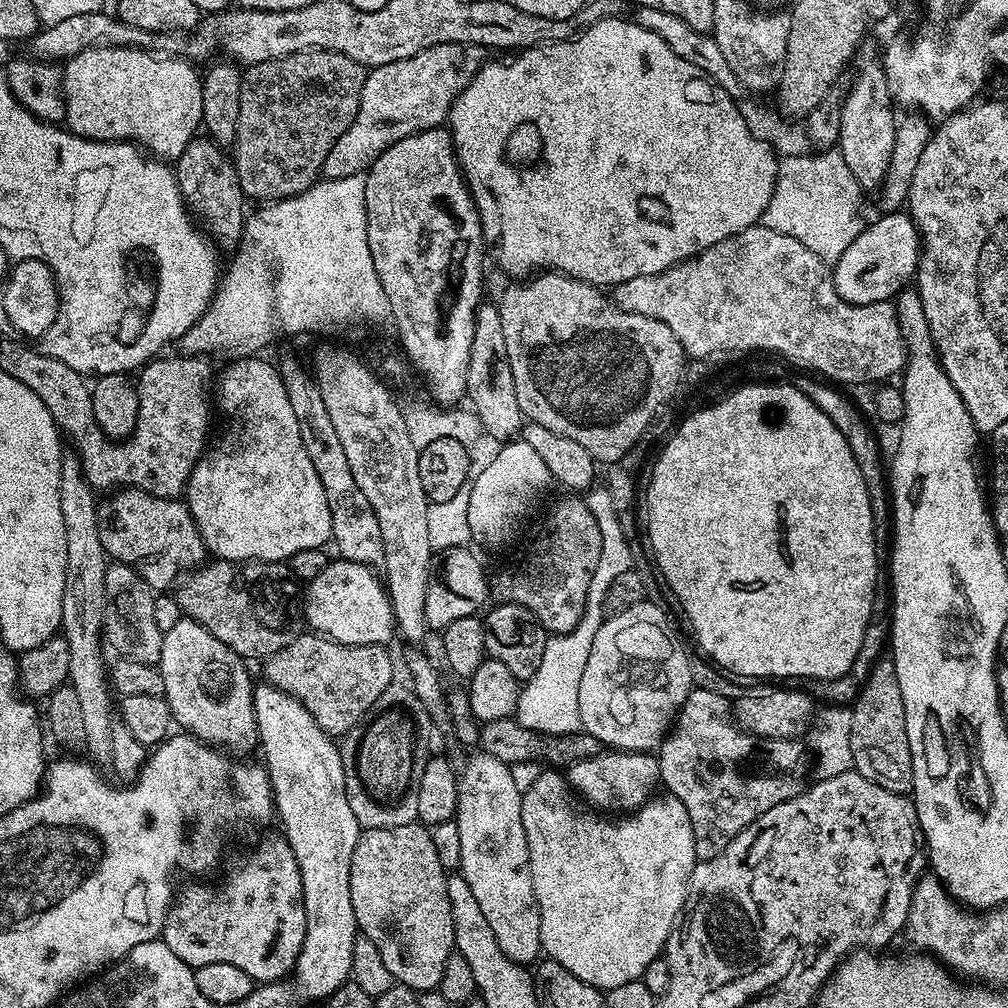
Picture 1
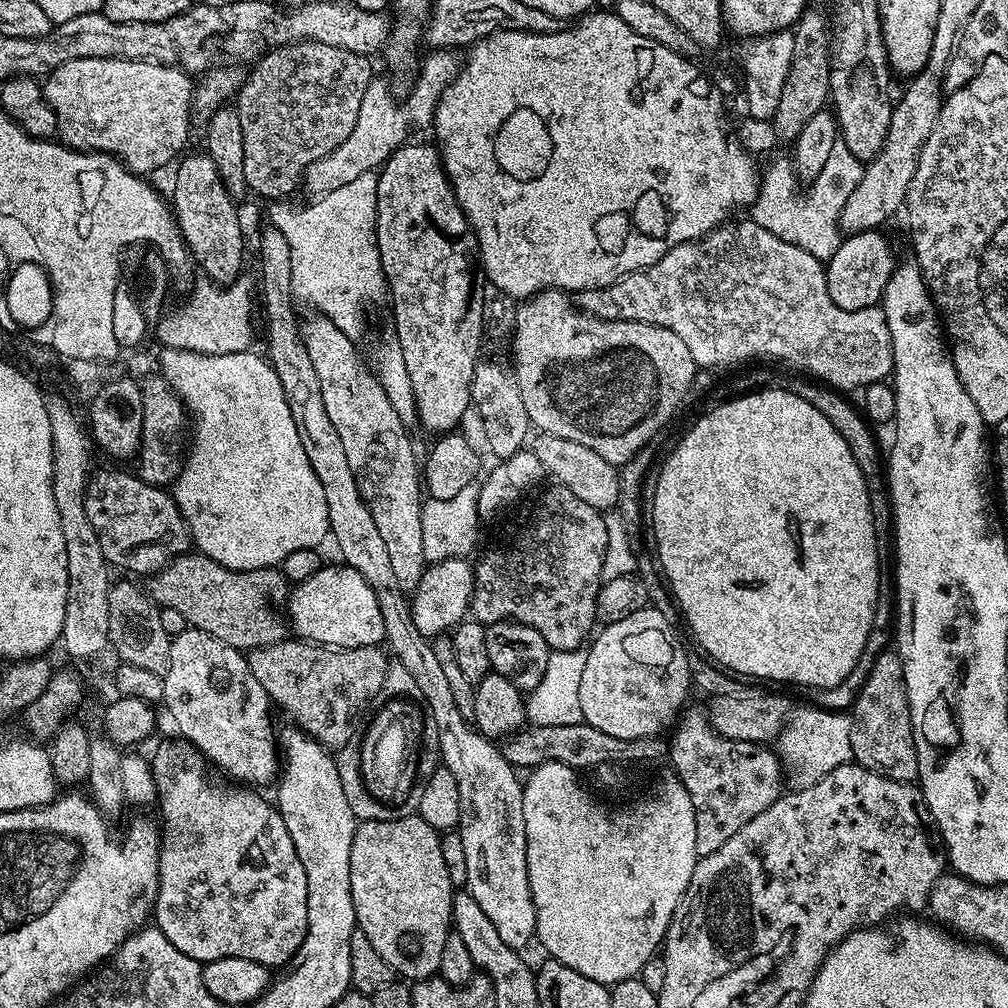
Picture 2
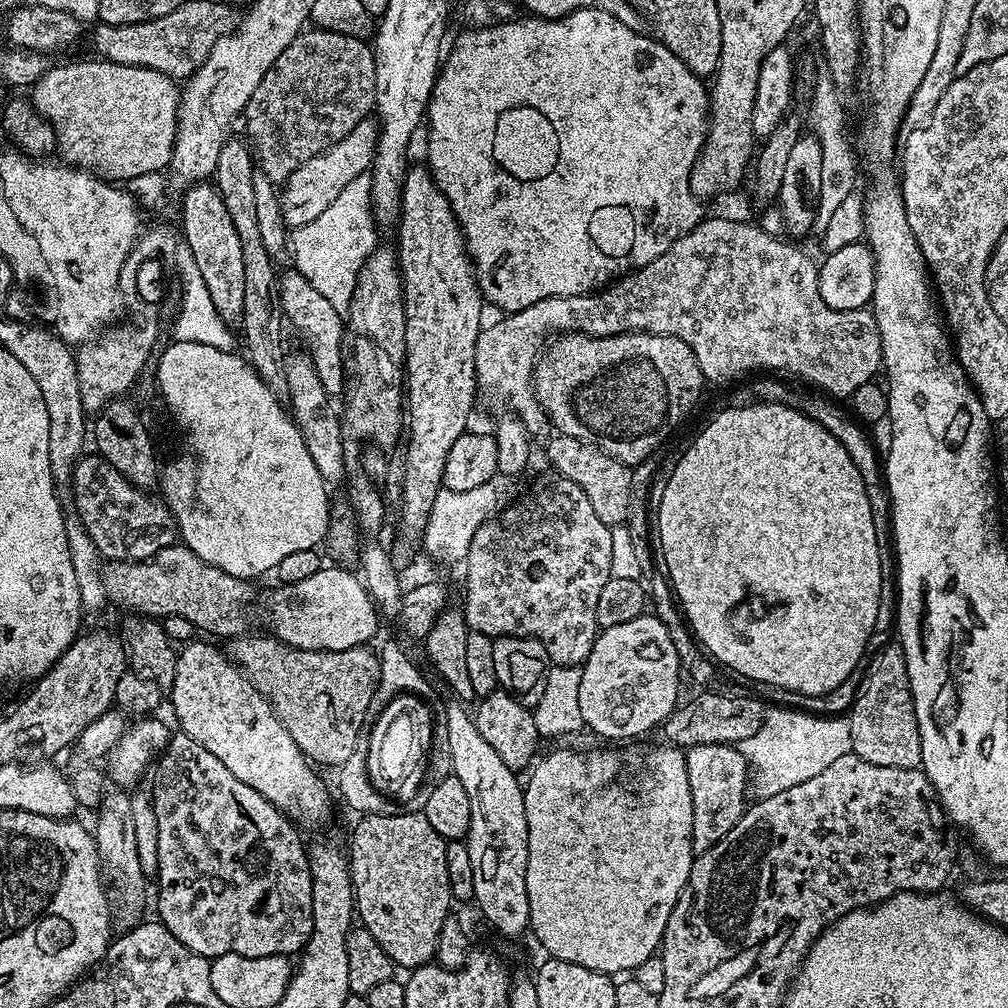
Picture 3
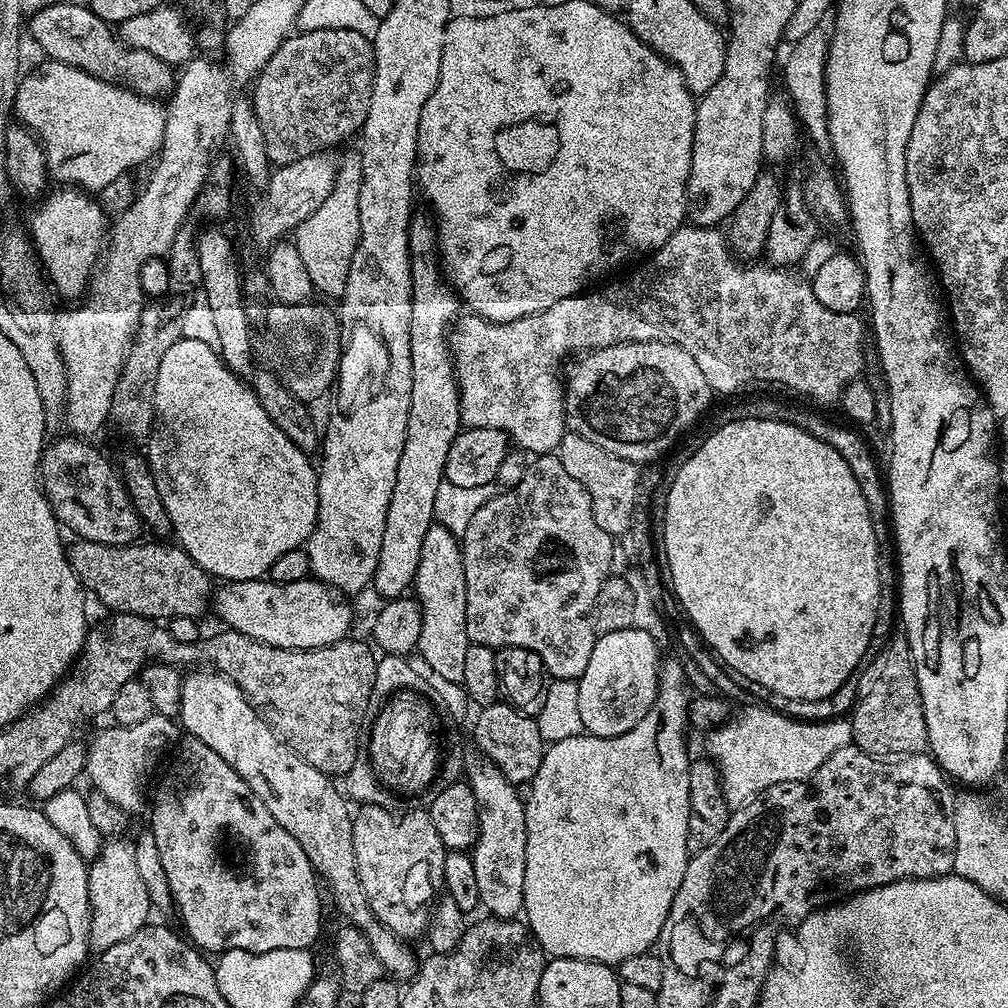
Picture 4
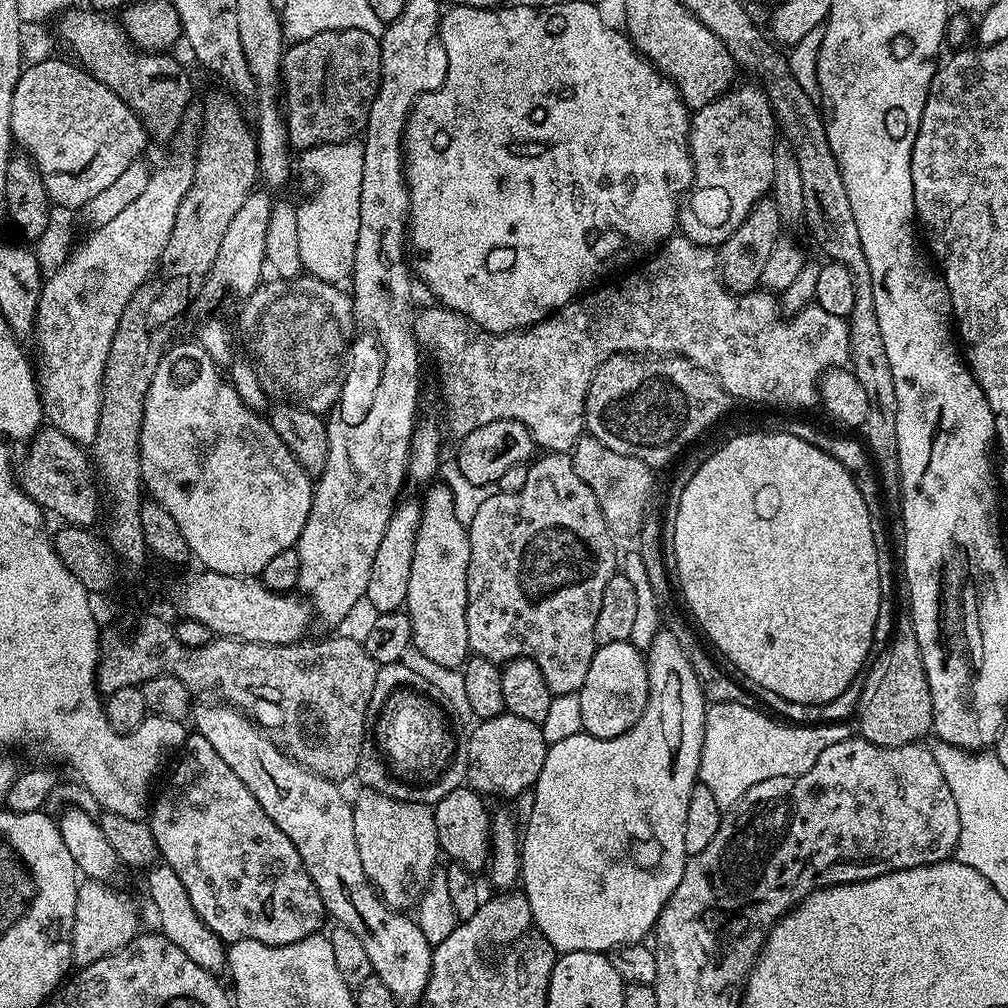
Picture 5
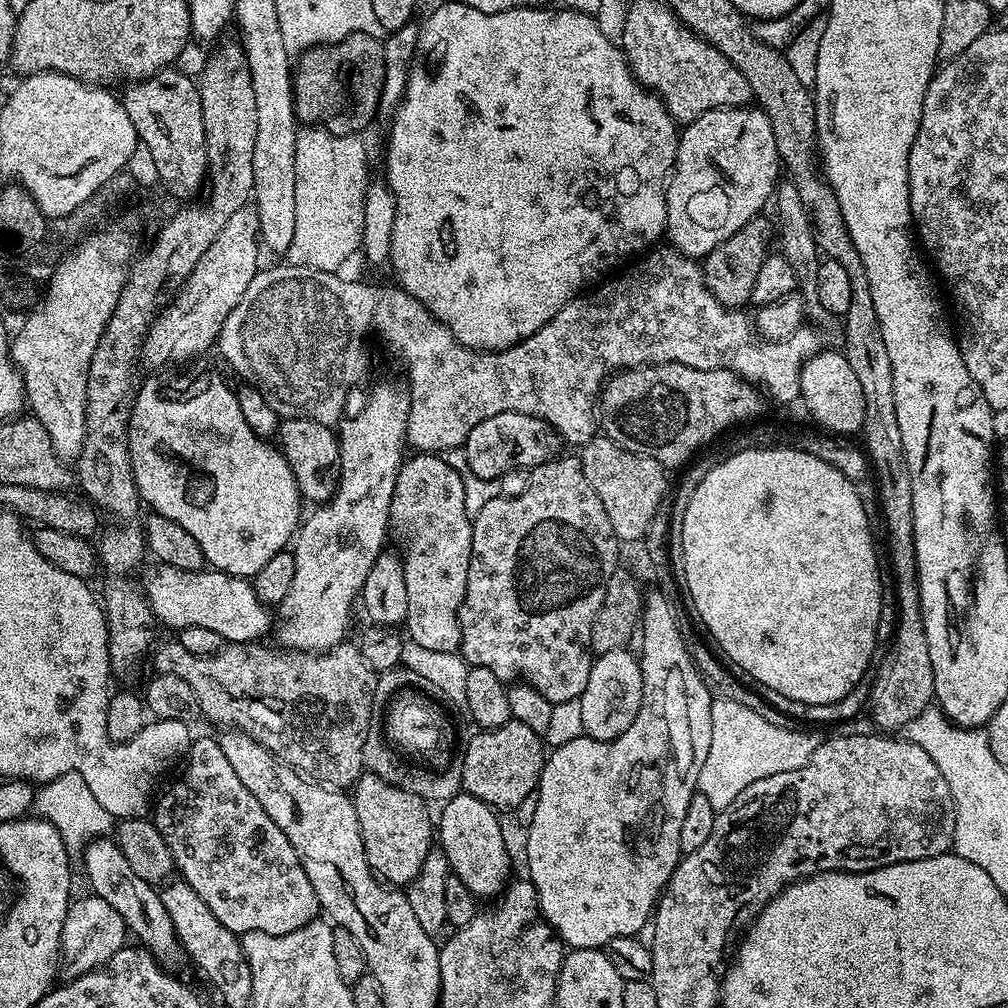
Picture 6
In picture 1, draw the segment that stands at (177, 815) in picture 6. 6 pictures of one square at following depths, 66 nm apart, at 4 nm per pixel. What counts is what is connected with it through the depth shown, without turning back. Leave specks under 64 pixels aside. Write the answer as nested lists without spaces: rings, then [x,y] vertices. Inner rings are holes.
[[[283,835],[268,836],[244,861],[241,862],[240,868],[236,868],[228,877],[225,878],[224,884],[215,888],[212,884],[200,884],[204,882],[192,882],[189,888],[179,889],[178,895],[173,899],[172,907],[168,909],[168,917],[164,919],[164,931],[162,938],[182,962],[199,966],[209,964],[210,962],[230,962],[230,966],[238,966],[238,970],[246,970],[246,974],[254,982],[275,982],[285,979],[295,969],[296,959],[302,950],[302,942],[306,938],[306,910],[304,909],[304,899],[302,898],[302,874],[298,870],[298,862],[294,850],[284,839]]]

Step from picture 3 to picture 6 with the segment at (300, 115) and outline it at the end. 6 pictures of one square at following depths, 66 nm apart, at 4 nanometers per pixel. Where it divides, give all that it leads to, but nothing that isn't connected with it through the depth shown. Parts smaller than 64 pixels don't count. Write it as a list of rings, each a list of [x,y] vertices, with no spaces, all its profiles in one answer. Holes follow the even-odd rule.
[[[368,30],[355,32],[336,44],[311,48],[295,61],[297,121],[307,121],[304,119],[311,112],[317,112],[324,116],[323,127],[340,134],[360,134],[372,119],[377,119],[386,78],[386,58],[383,43],[372,35]]]

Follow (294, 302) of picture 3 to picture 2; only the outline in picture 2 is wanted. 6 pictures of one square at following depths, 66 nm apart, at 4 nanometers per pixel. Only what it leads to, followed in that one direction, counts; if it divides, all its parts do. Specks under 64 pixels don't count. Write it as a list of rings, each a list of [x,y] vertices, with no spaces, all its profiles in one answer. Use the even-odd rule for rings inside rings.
[[[312,314],[312,317],[309,318],[308,321],[303,321],[303,323],[300,324],[300,336],[302,339],[304,339],[304,345],[306,346],[306,354],[310,354],[310,363],[314,365],[314,371],[318,373],[318,382],[320,383],[321,389],[322,389],[322,403],[326,406],[326,415],[330,417],[330,422],[334,426],[334,430],[338,430],[338,438],[342,438],[342,447],[346,450],[346,462],[350,462],[350,470],[354,470],[354,478],[356,479],[356,485],[358,486],[358,490],[362,494],[362,498],[367,502],[368,509],[370,510],[370,514],[374,518],[374,522],[378,526],[378,534],[382,534],[382,542],[386,542],[386,551],[390,553],[390,562],[392,563],[392,567],[394,569],[394,574],[396,577],[398,577],[398,586],[402,586],[406,590],[415,590],[415,588],[418,586],[420,580],[422,577],[424,577],[424,569],[426,567],[426,561],[423,556],[423,544],[422,544],[422,514],[423,514],[423,508],[425,501],[420,498],[420,492],[422,496],[422,468],[421,465],[418,463],[418,456],[416,460],[416,448],[414,445],[412,445],[412,440],[410,437],[409,429],[404,427],[404,423],[402,422],[402,418],[398,418],[398,414],[396,411],[394,411],[394,406],[390,406],[390,398],[386,398],[386,390],[382,390],[382,386],[379,384],[378,381],[376,381],[376,374],[375,371],[371,367],[368,368],[366,365],[363,364],[362,361],[360,361],[360,356],[358,353],[356,353],[356,347],[358,347],[357,341],[351,340],[350,337],[348,337],[346,334],[342,334],[342,330],[338,330],[338,326],[334,326],[334,322],[330,322],[330,318],[326,318],[325,316],[319,315],[319,314]]]

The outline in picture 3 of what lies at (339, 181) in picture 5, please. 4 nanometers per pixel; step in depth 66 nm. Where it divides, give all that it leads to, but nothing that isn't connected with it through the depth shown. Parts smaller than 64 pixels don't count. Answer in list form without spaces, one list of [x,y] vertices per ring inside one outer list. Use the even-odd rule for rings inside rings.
[[[365,174],[354,178],[314,222],[306,222],[290,236],[290,256],[296,264],[295,271],[301,272],[330,306],[341,314],[347,313],[354,286],[366,258],[378,247],[376,240],[378,225],[372,214],[372,178]]]

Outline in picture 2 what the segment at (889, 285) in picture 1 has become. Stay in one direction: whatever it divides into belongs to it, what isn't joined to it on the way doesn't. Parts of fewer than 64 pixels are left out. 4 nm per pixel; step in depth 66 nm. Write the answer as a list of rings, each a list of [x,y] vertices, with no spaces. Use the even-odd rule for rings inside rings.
[[[875,230],[845,235],[838,250],[826,261],[826,286],[834,306],[842,306],[842,310],[866,310],[883,301],[886,284],[892,277],[894,259],[892,248],[882,233]]]

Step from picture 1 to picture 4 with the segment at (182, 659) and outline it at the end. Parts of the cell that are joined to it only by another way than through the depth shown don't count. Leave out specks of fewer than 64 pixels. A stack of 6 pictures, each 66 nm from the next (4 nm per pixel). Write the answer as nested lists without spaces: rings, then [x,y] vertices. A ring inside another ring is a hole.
[[[192,670],[183,677],[183,682],[178,717],[183,731],[198,738],[198,742],[206,742],[206,746],[210,746],[210,750],[214,750],[214,754],[218,754],[218,758],[222,758],[222,762],[226,762],[226,766],[230,766],[234,774],[238,774],[238,778],[242,778],[242,782],[246,782],[246,786],[250,786],[250,790],[254,790],[254,794],[262,798],[262,806],[266,806],[266,810],[274,814],[274,822],[278,822],[278,826],[282,826],[286,834],[294,834],[298,846],[306,850],[306,858],[310,858],[312,869],[322,881],[327,895],[328,892],[332,895],[337,910],[344,915],[343,919],[362,930],[362,934],[366,934],[366,942],[370,942],[374,954],[378,954],[378,962],[382,962],[382,966],[393,977],[411,977],[418,967],[418,956],[412,953],[412,948],[408,945],[411,943],[407,939],[401,938],[392,929],[387,928],[370,910],[360,874],[356,871],[352,837],[353,813],[350,808],[348,812],[350,804],[343,791],[337,785],[336,788],[332,785],[335,784],[333,777],[314,770],[314,766],[307,764],[289,744],[284,743],[276,729],[261,715],[256,705],[248,701],[244,691],[229,676],[223,676],[215,670]]]

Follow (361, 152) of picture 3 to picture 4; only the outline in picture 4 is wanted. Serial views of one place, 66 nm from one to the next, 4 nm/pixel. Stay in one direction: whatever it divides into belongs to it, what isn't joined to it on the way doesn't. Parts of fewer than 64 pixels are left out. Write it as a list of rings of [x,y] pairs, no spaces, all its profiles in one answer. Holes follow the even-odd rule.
[[[317,154],[298,158],[298,162],[279,165],[273,171],[268,187],[259,193],[260,196],[252,204],[252,217],[248,220],[248,228],[252,231],[252,240],[256,244],[268,246],[273,243],[283,232],[291,233],[303,220],[310,218],[336,185],[338,171],[337,161],[331,160],[331,155]]]

